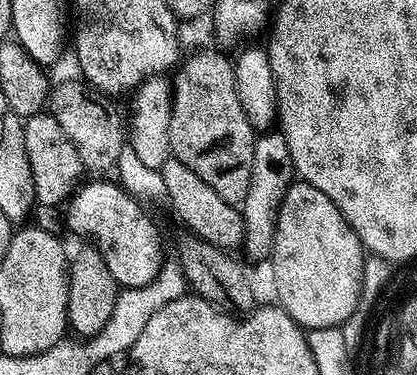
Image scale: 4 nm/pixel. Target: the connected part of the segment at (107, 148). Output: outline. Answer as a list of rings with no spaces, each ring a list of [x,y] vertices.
[[[84,80],[65,81],[62,85],[52,86],[47,97],[47,109],[52,113],[55,123],[63,127],[67,139],[75,143],[75,151],[79,151],[79,159],[86,170],[94,169],[94,174],[101,175],[121,157],[127,149],[127,121],[106,94],[97,92]]]

